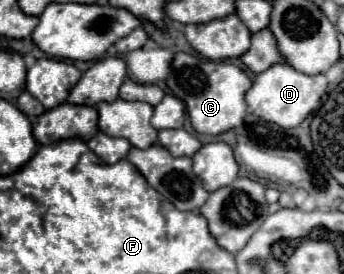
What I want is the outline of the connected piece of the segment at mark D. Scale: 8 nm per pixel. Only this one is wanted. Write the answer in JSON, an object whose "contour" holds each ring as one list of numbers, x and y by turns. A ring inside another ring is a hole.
{"contour":[[275,63,267,71,255,75,253,85,245,93,247,115,255,115,267,123,281,125,283,129,297,127,313,109,321,105,323,95,327,93,327,77,321,75,305,75,289,67,287,63]]}

